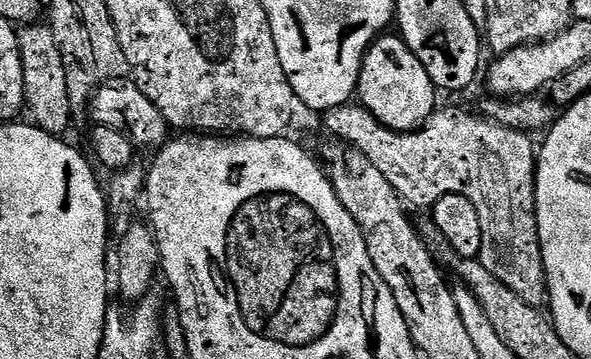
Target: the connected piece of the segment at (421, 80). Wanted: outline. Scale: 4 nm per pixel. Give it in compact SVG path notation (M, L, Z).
M380 35L368 49L359 75L357 96L362 107L370 110L385 126L398 132L414 132L435 115L437 89L425 66L421 66L415 52L404 42L402 35L391 35Z

